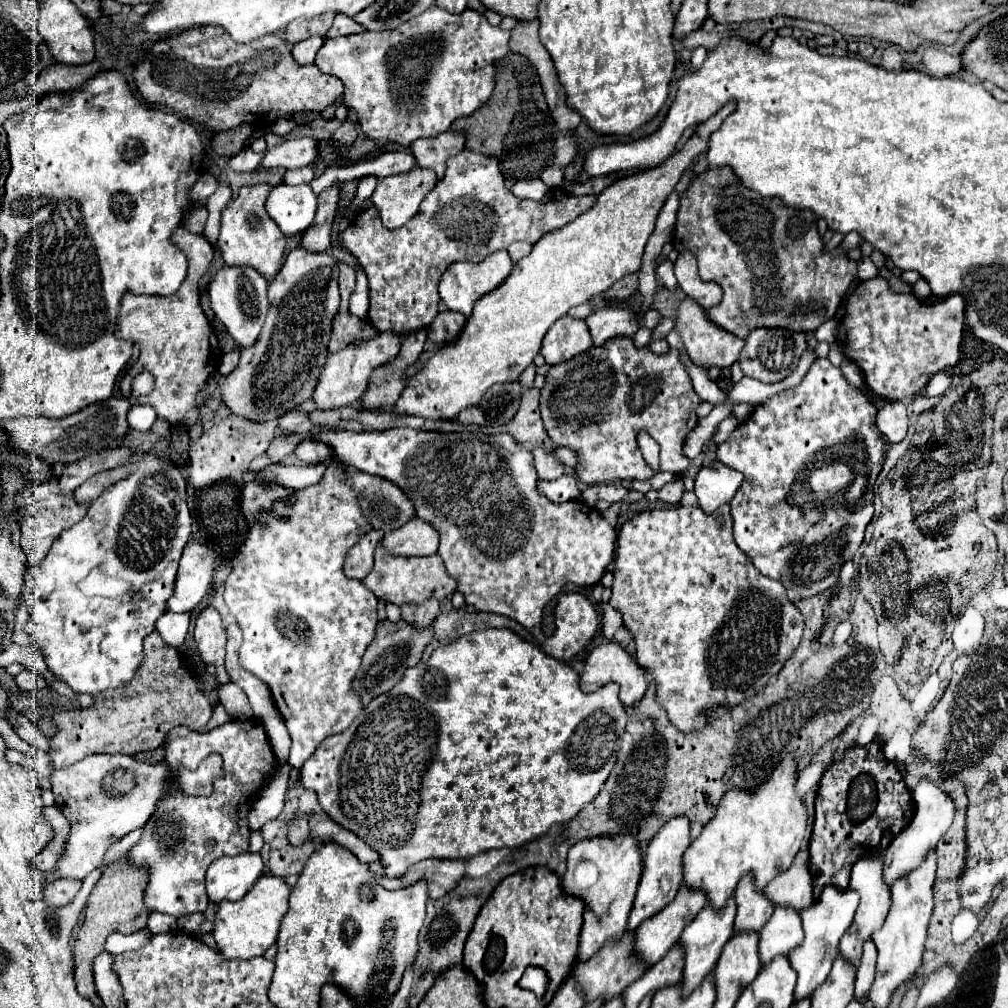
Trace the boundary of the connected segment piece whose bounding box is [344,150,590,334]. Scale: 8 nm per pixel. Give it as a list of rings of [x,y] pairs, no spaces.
[[[462,150],[446,162],[446,174],[436,184],[436,188],[424,198],[420,212],[402,228],[388,230],[376,212],[376,206],[360,210],[344,232],[344,246],[362,264],[370,282],[370,310],[368,318],[380,332],[392,330],[396,334],[410,334],[414,330],[424,330],[434,322],[438,314],[438,282],[446,268],[454,262],[480,262],[492,252],[508,248],[512,242],[526,240],[530,244],[538,242],[540,236],[554,232],[590,208],[590,196],[568,196],[560,188],[552,188],[544,202],[520,200],[506,186],[498,160],[494,156]]]

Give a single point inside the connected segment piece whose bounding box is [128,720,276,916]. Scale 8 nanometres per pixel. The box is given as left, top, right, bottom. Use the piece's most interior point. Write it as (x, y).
(175, 845)

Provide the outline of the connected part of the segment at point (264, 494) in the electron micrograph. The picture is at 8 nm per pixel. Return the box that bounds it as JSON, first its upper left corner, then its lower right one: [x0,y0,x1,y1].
[242,482,292,518]

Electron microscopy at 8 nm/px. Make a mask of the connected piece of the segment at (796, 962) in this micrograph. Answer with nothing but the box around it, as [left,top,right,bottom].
[788,886,858,1000]

